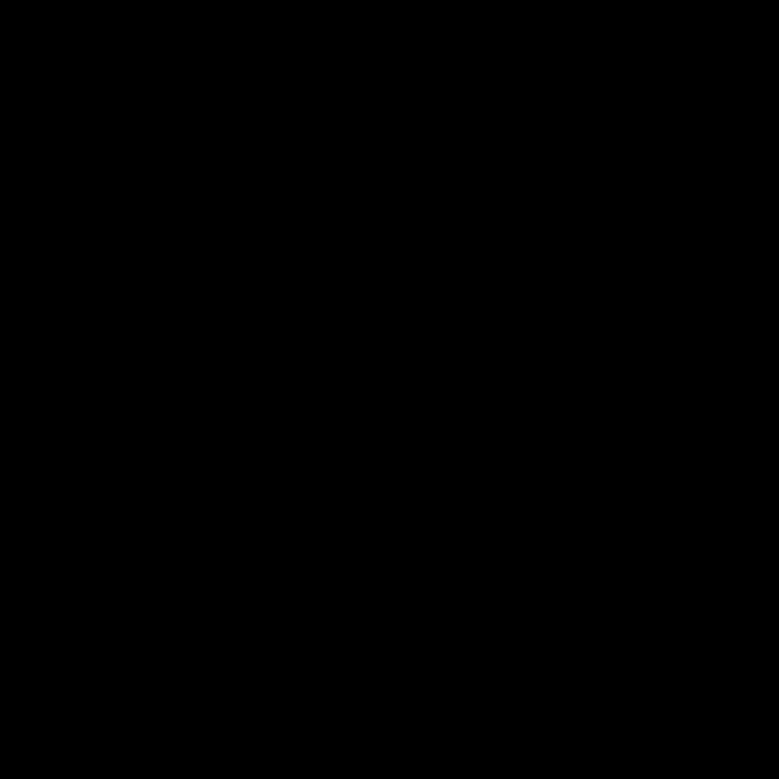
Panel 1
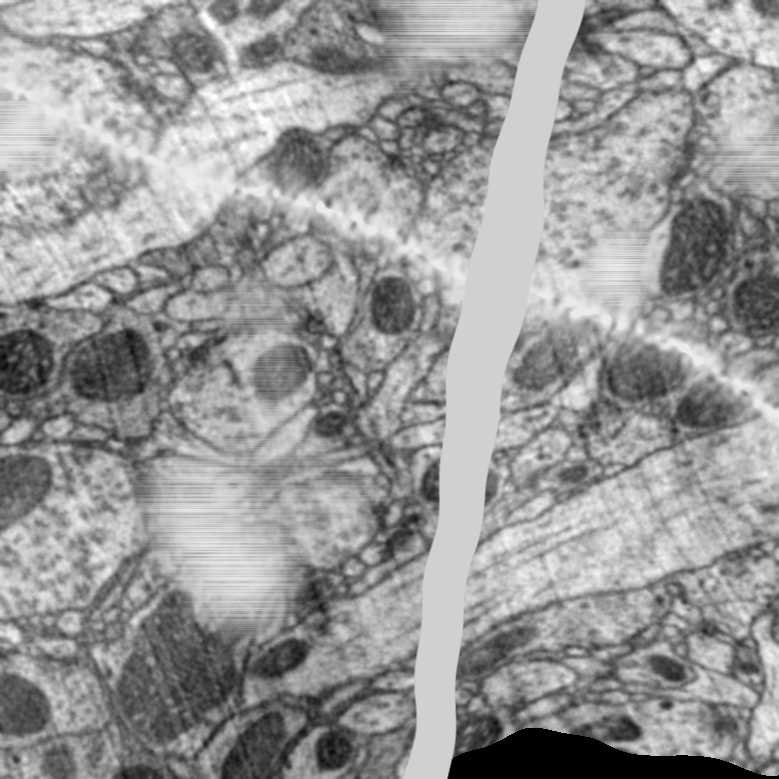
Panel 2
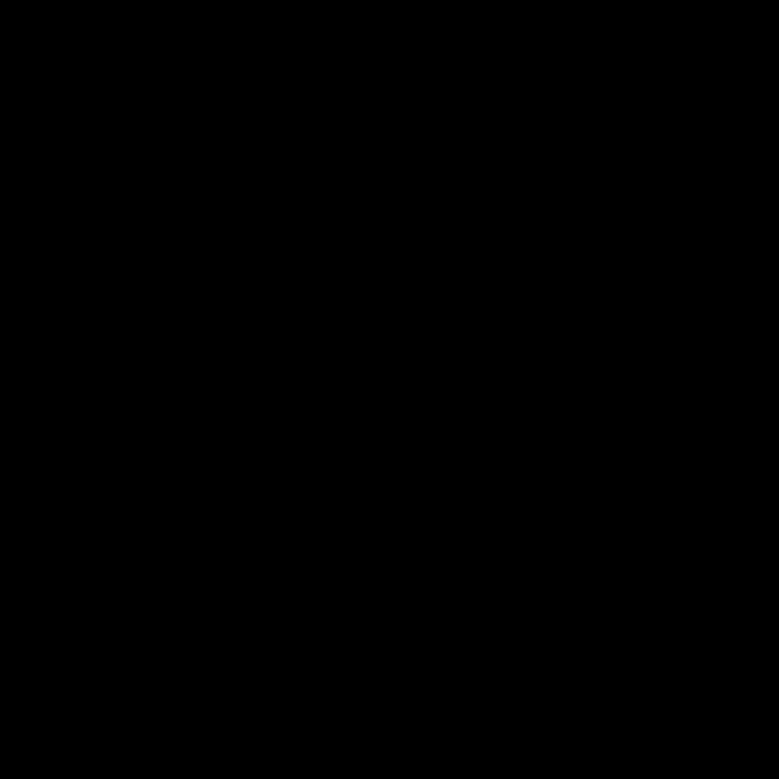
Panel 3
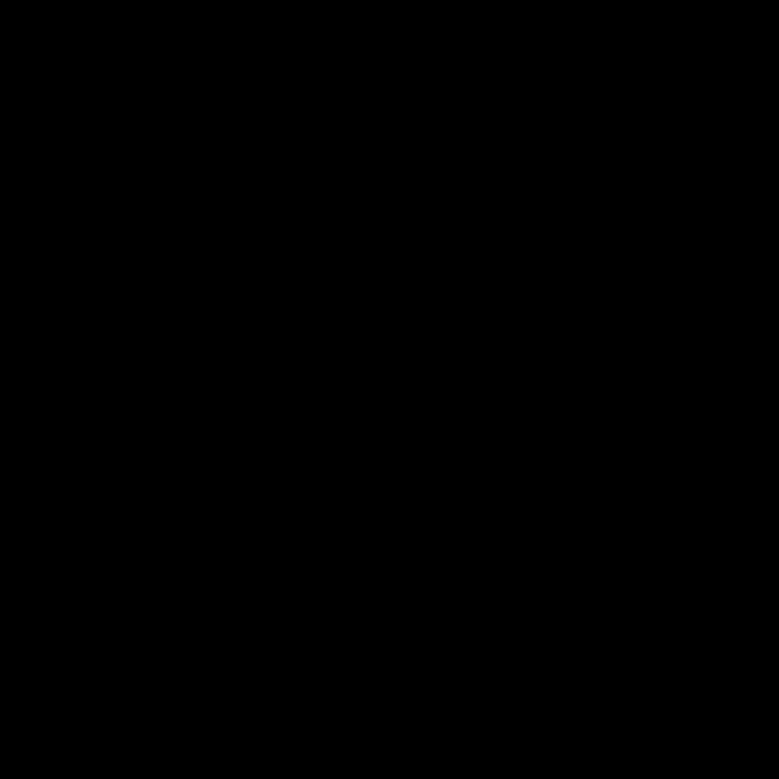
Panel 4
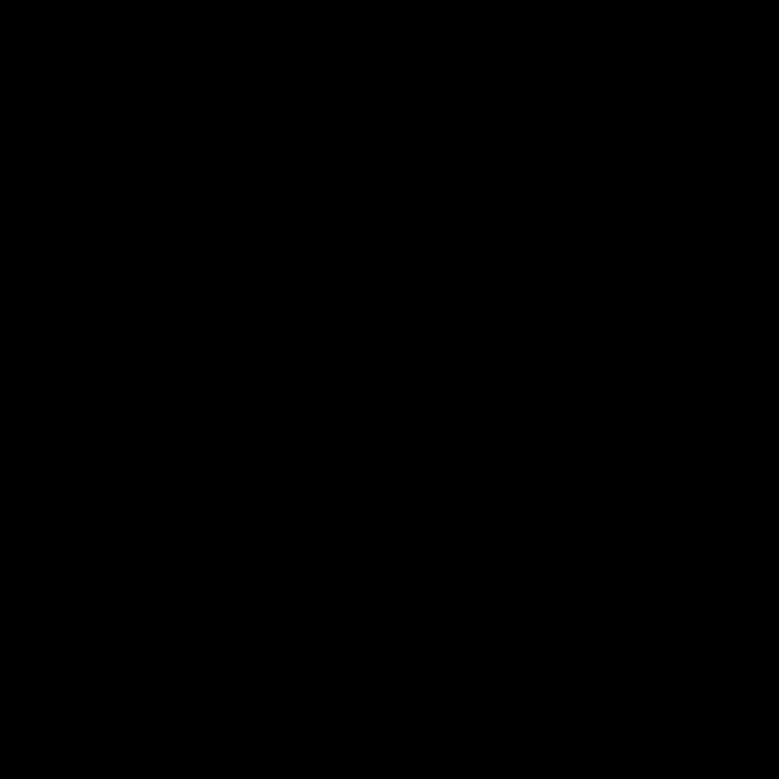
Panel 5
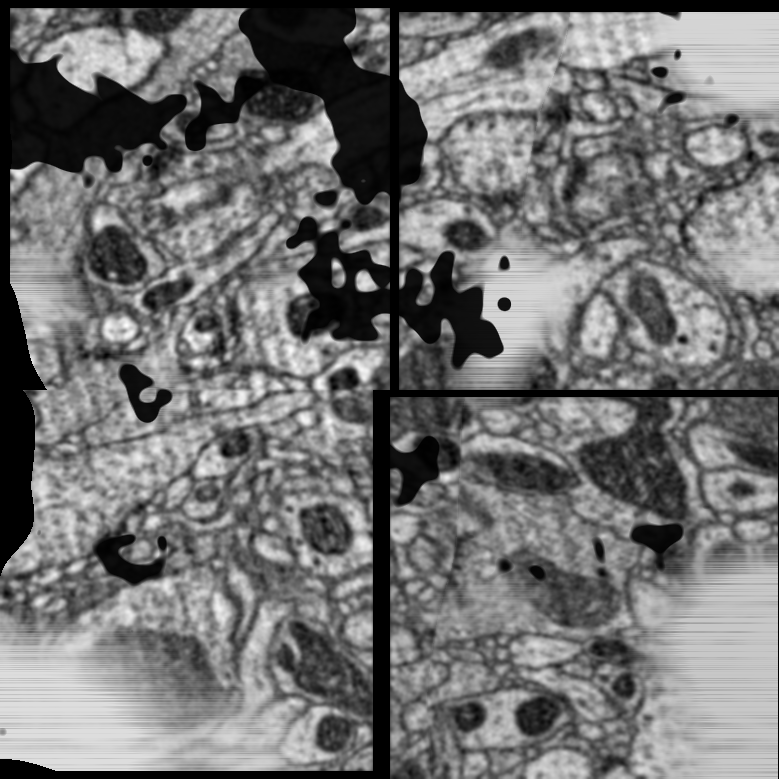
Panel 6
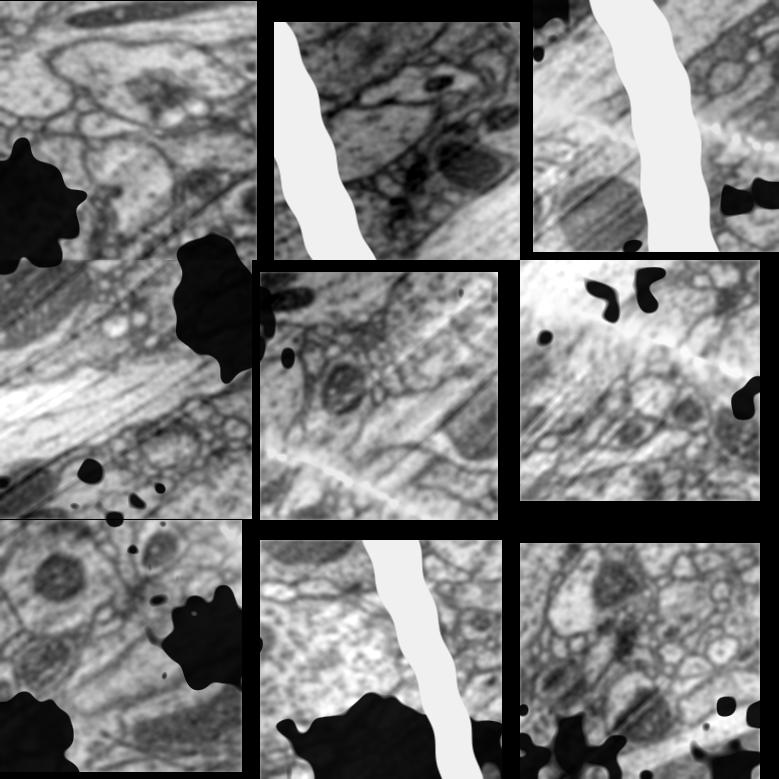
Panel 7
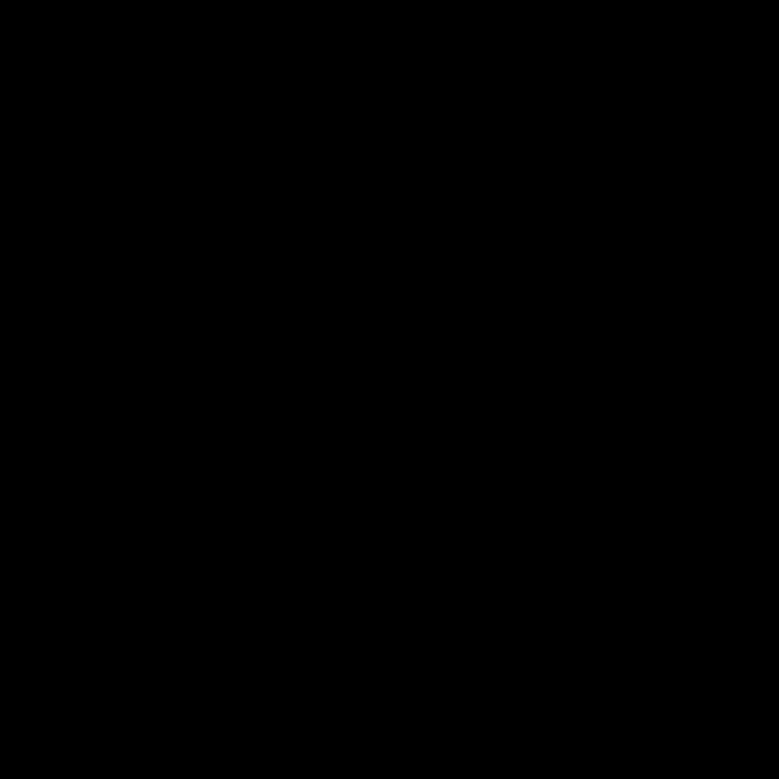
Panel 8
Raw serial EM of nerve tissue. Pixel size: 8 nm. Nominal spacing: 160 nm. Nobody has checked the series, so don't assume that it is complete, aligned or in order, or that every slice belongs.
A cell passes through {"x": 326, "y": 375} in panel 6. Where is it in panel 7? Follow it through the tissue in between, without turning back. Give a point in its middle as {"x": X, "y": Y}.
{"x": 307, "y": 490}

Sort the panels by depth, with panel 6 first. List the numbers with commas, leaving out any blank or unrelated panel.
6, 7, 2

